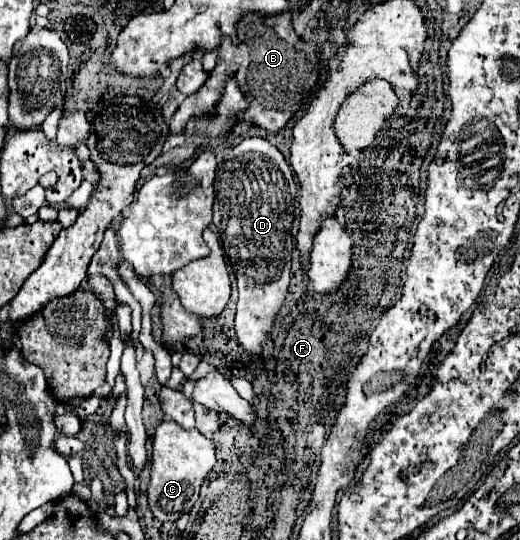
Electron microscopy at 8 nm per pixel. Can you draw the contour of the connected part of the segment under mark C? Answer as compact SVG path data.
M163 421L153 435L151 449L151 481L149 481L149 507L159 521L177 521L183 513L191 511L197 501L203 479L215 465L215 443L203 437L197 429L185 431L173 421Z

